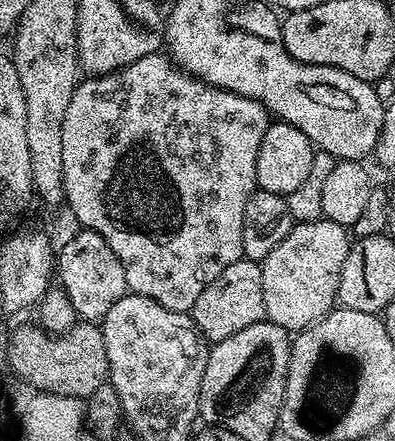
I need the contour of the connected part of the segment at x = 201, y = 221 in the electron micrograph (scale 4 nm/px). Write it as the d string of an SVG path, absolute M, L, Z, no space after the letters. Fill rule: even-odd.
M151 52L132 64L118 68L107 76L84 79L73 90L69 110L65 110L65 126L61 126L61 162L63 163L63 191L66 207L76 215L80 225L88 232L101 234L105 242L121 258L125 266L125 282L136 296L144 296L169 310L190 313L192 306L201 298L201 290L233 262L244 259L243 211L245 202L257 191L257 150L261 150L261 138L269 123L269 113L260 100L245 98L241 94L215 88L204 80L198 80L176 66L170 55Z

